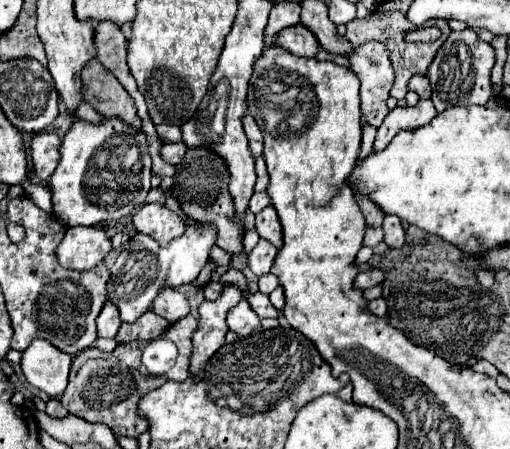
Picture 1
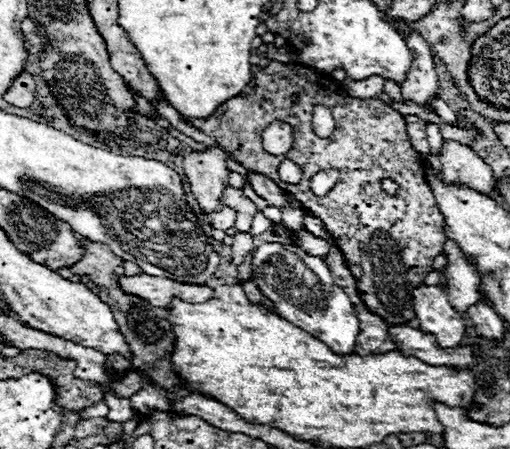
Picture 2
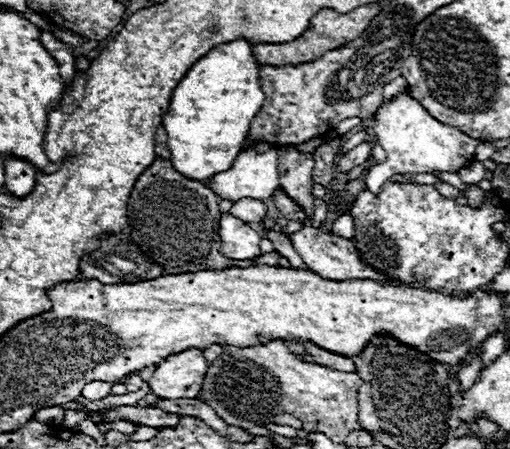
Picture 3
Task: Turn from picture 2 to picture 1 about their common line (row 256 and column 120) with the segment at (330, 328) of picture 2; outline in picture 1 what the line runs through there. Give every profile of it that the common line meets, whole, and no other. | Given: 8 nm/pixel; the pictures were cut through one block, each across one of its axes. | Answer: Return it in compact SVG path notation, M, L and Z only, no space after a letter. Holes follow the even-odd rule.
M196 224L186 228L186 232L172 240L168 246L160 246L150 236L136 232L126 246L122 246L114 266L110 268L112 276L106 284L106 300L112 302L122 322L136 322L144 312L150 310L150 304L164 288L178 288L184 284L192 284L198 272L210 258L210 248L216 244L216 228L208 224Z

